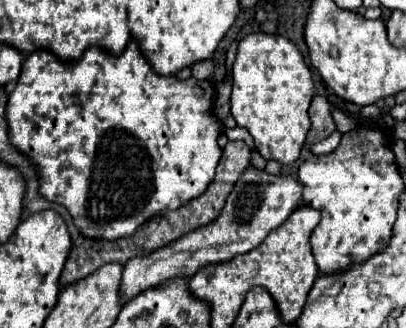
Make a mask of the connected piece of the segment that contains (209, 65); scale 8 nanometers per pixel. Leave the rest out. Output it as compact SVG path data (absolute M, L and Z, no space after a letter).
M211 60L197 62L197 64L193 64L193 68L191 68L191 76L197 78L197 80L207 80L207 78L211 76L211 72L213 72L213 62L211 62Z

